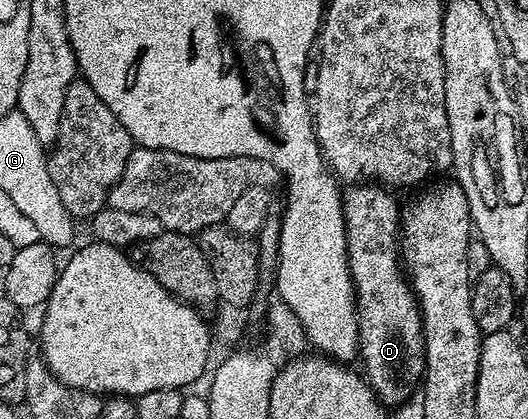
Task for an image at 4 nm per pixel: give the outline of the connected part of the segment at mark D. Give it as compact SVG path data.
M353 183L344 190L345 230L349 244L349 270L353 290L357 293L357 326L359 327L359 361L365 364L363 376L382 402L408 401L422 384L425 375L425 328L421 322L421 306L413 286L403 276L399 256L401 209L388 188L377 183Z

